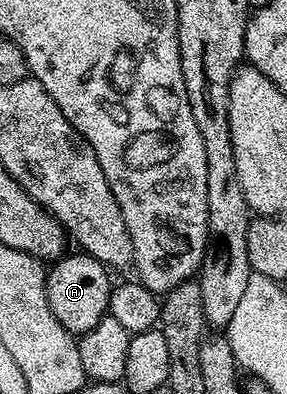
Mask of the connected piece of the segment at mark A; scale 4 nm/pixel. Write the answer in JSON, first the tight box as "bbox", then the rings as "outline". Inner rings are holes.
{"bbox":[47,251,113,335],"outline":[[[84,251],[64,255],[50,266],[47,273],[47,298],[53,315],[70,333],[82,335],[97,327],[108,312],[113,281],[107,278],[108,266]]]}

